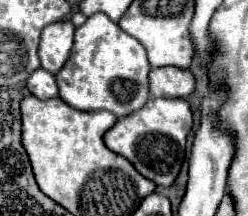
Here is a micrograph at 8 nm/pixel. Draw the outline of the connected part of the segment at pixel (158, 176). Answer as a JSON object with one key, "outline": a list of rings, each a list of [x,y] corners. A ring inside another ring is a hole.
{"outline":[[[149,99],[139,111],[121,117],[109,129],[109,133],[103,135],[103,141],[111,151],[129,159],[143,177],[149,177],[157,185],[169,187],[179,175],[179,169],[185,161],[185,141],[191,125],[193,117],[185,99]]]}

